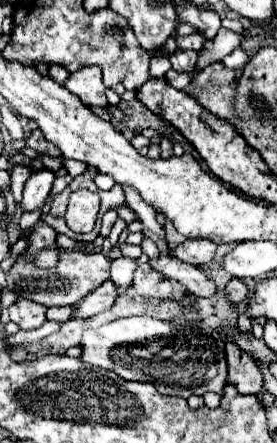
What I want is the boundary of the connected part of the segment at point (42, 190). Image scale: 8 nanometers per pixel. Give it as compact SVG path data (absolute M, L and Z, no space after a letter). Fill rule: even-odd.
M47 169L31 173L31 177L25 183L25 191L23 191L23 201L21 201L23 211L35 211L35 209L43 207L47 195L51 191L53 179L55 179L55 175Z

